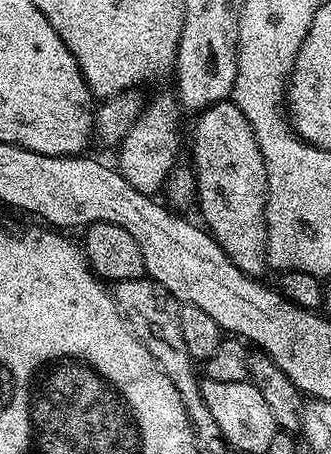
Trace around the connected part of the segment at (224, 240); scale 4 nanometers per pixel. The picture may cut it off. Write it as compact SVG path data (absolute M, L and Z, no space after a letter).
M231 102L211 104L195 120L190 167L196 178L194 200L197 205L200 203L199 219L238 270L248 276L263 277L268 254L268 227L264 217L268 187L266 166L254 130L246 114Z

